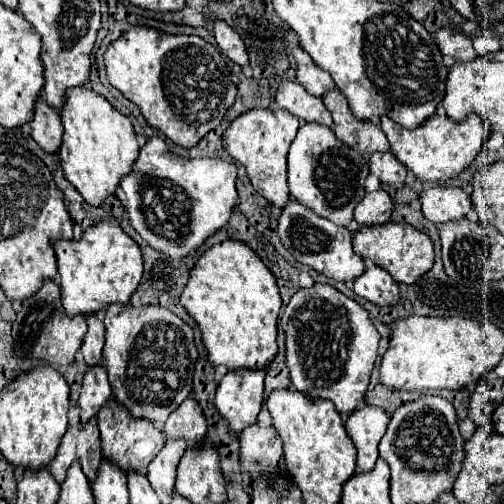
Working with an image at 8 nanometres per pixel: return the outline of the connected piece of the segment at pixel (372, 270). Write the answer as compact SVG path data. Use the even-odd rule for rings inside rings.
M369 264L363 276L353 282L353 292L375 306L397 306L399 304L399 286L397 282L383 272L383 268Z

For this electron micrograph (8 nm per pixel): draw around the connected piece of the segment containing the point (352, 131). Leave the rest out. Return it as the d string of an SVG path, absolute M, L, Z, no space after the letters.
M331 90L325 94L323 104L333 116L335 122L335 136L347 144L349 148L357 150L363 156L371 156L373 152L389 152L387 138L383 136L383 130L377 126L377 122L359 124L355 116L351 116L351 110L347 108L347 100L339 90Z

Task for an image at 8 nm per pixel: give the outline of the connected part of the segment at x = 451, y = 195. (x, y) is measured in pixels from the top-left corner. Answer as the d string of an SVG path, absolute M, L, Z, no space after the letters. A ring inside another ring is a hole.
M429 188L421 194L423 216L433 224L455 222L467 218L473 204L471 198L461 188Z

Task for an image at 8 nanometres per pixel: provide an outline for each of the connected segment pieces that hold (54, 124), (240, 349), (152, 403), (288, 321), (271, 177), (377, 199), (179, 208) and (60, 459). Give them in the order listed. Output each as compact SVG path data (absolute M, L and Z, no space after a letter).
M39 100L35 118L31 122L31 138L41 146L43 152L49 152L49 154L59 152L59 146L63 140L61 116L43 100Z
M225 240L209 248L191 270L191 278L183 290L181 304L201 330L201 340L207 350L207 360L213 366L227 366L227 370L267 370L277 356L277 318L281 310L281 296L277 282L259 256L243 242Z
M111 304L103 324L103 368L109 374L113 398L133 418L165 422L167 416L191 396L193 366L197 362L193 330L171 310L159 306L133 308L127 304L127 308L123 308L121 304Z
M315 284L291 298L281 316L281 326L287 334L287 366L293 388L309 398L331 400L343 416L355 412L367 392L381 338L367 310L333 286Z
M253 108L251 112L245 112L243 116L237 116L231 126L223 134L223 144L229 156L237 162L241 162L247 170L247 176L253 184L253 188L269 200L273 206L283 208L289 200L287 192L287 152L289 146L299 130L299 120L283 110L263 110Z
M385 190L367 192L359 206L353 210L353 220L359 226L375 226L389 222L393 210L393 202Z
M153 136L139 152L131 174L123 176L127 214L135 232L155 250L181 260L199 250L207 238L221 230L239 204L235 190L237 166L225 160L183 160L169 152L163 138Z
M89 420L87 424L77 424L75 428L67 430L67 434L61 440L55 460L49 464L51 476L59 484L63 484L65 474L75 460L79 460L87 480L93 482L97 478L95 472L99 470L99 464L101 464L97 420Z

